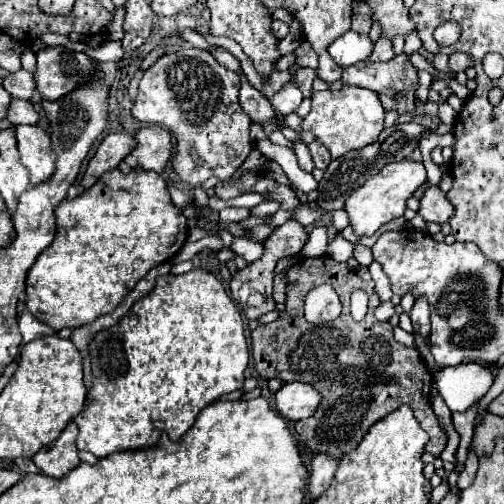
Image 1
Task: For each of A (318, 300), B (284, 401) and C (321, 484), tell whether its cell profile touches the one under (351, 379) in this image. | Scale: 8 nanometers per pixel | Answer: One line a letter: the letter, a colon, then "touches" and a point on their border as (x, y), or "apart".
A: touches (334, 292)
B: touches (315, 410)
C: touches (327, 453)

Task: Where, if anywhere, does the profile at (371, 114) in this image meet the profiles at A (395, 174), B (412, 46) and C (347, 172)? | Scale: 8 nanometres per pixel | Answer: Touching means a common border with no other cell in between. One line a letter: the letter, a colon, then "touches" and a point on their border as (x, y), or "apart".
A: apart
B: apart
C: touches (360, 147)

